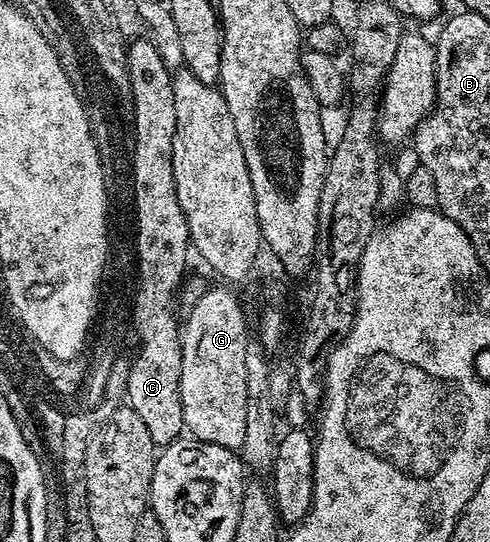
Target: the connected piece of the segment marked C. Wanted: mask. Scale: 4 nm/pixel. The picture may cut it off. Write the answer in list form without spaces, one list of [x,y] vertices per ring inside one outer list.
[[[144,38],[130,41],[126,49],[129,54],[129,78],[132,88],[132,110],[134,112],[136,153],[136,171],[138,172],[140,221],[137,224],[138,238],[137,275],[144,289],[139,298],[138,323],[134,329],[139,333],[139,352],[134,353],[129,372],[129,386],[125,393],[126,403],[137,410],[141,422],[149,430],[149,438],[157,446],[172,444],[184,435],[183,411],[181,410],[181,358],[183,341],[181,322],[175,318],[175,295],[179,292],[179,283],[183,280],[183,271],[187,268],[187,251],[192,251],[191,235],[181,202],[177,198],[177,186],[173,174],[173,138],[177,130],[177,106],[173,106],[173,72],[167,69],[163,56],[155,44]]]

